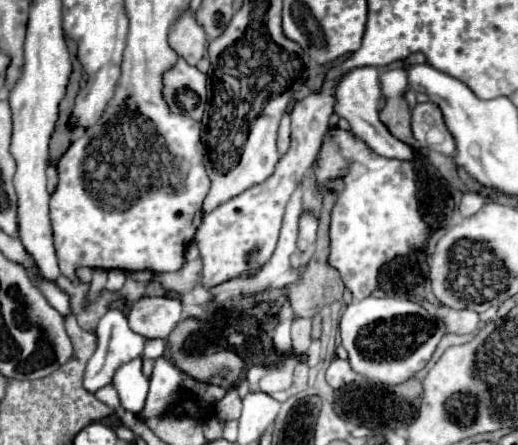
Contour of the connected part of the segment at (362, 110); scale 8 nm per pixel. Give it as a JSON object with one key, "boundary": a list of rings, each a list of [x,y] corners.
{"boundary":[[[363,67],[363,69],[355,69],[351,73],[347,73],[339,87],[337,87],[337,103],[335,103],[335,113],[343,119],[347,119],[351,131],[361,137],[375,153],[383,155],[383,157],[395,157],[395,159],[403,159],[403,161],[413,161],[415,159],[415,151],[411,151],[411,147],[407,147],[407,143],[399,143],[399,139],[395,139],[395,135],[391,135],[391,131],[387,131],[387,127],[383,127],[383,123],[379,123],[379,101],[381,101],[381,81],[379,81],[379,71],[375,67]]]}

